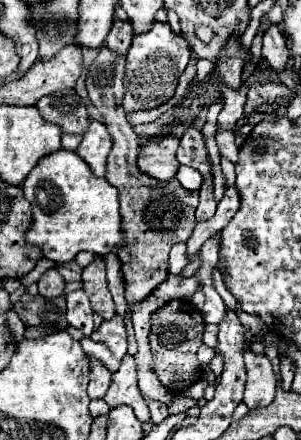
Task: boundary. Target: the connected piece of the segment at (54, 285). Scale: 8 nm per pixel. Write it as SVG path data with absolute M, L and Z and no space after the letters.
M50 268L44 272L44 276L38 280L38 288L40 294L46 298L54 298L54 296L62 296L64 294L64 278L58 274L56 268Z

